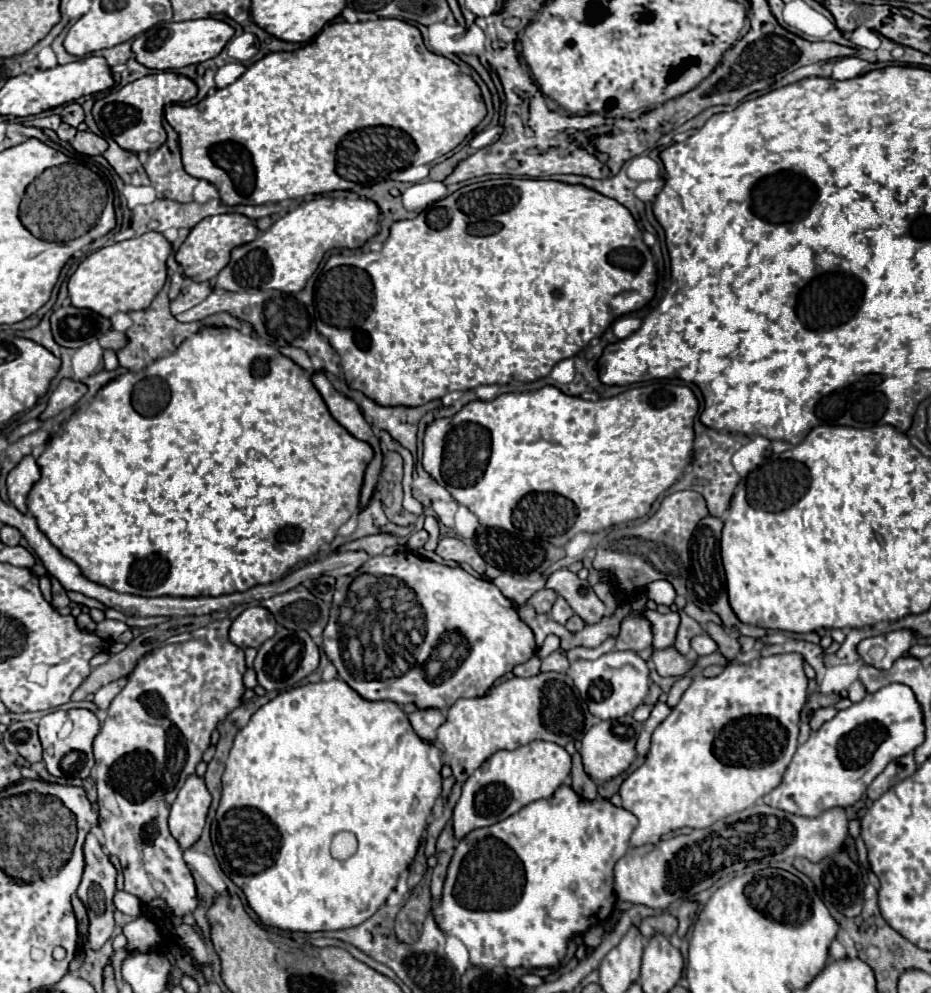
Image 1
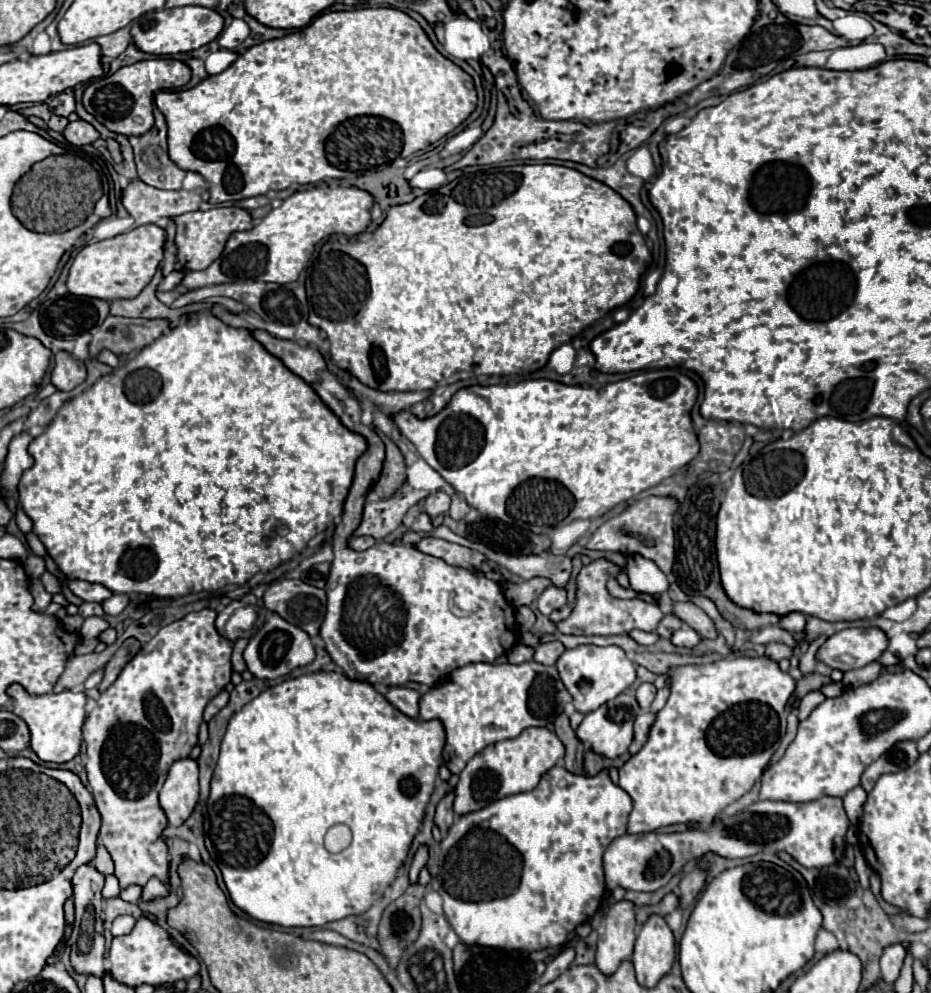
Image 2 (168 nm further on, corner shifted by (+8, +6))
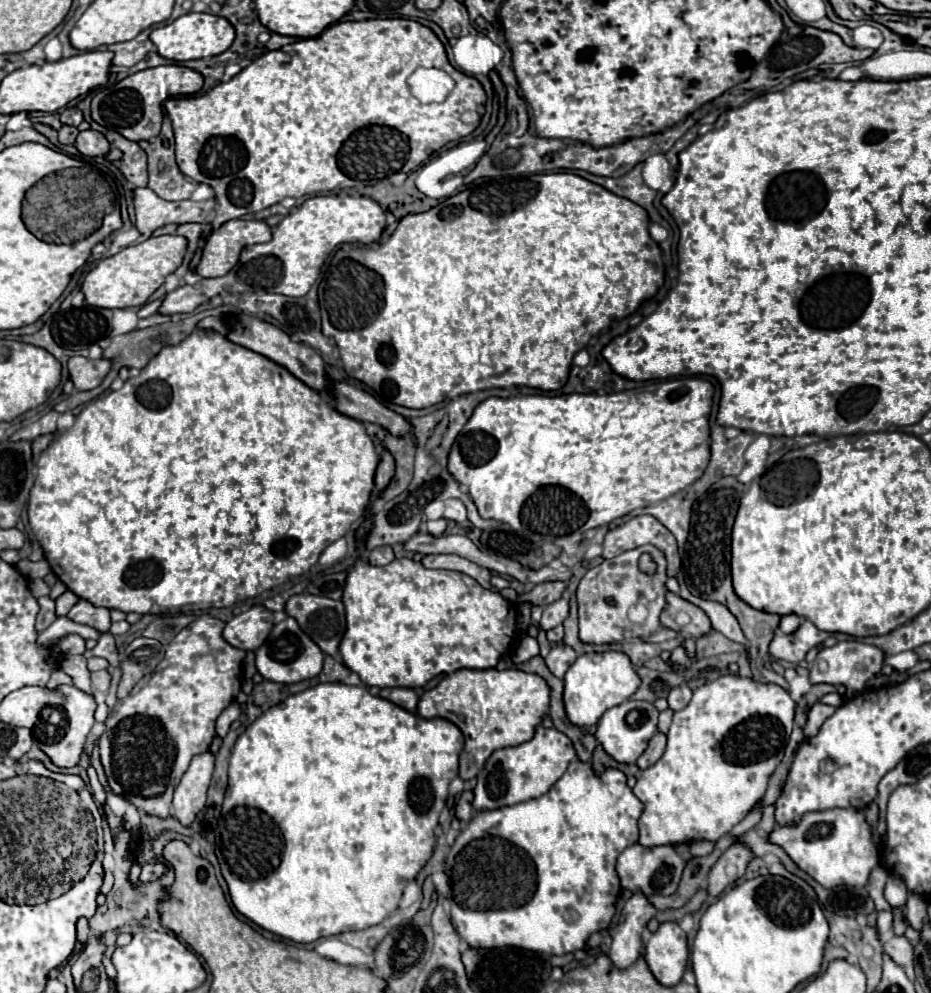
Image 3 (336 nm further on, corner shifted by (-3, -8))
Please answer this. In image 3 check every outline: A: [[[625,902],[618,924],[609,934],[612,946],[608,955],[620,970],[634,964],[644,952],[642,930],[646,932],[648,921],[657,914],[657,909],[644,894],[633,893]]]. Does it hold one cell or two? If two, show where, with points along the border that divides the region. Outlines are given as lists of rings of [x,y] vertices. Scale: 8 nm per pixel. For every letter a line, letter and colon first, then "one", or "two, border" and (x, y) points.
A: one

